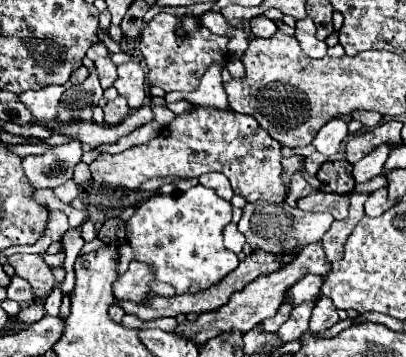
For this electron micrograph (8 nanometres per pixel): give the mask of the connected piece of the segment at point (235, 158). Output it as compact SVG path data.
M194 106L190 112L178 114L170 126L166 126L154 140L142 146L134 146L122 154L102 154L90 164L92 178L106 186L124 186L136 190L150 178L198 178L206 172L222 172L236 194L246 202L272 202L280 204L286 198L286 186L282 180L282 152L280 144L258 126L252 116L238 114L230 108Z

